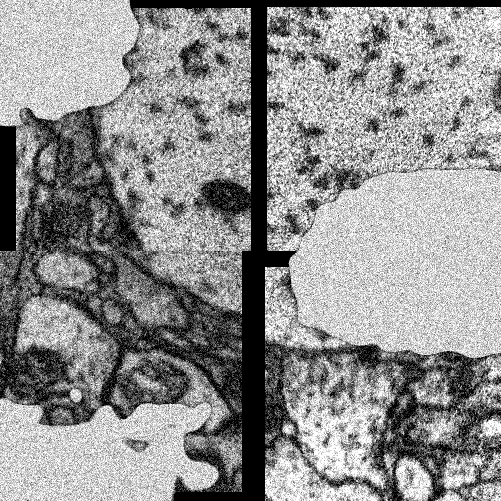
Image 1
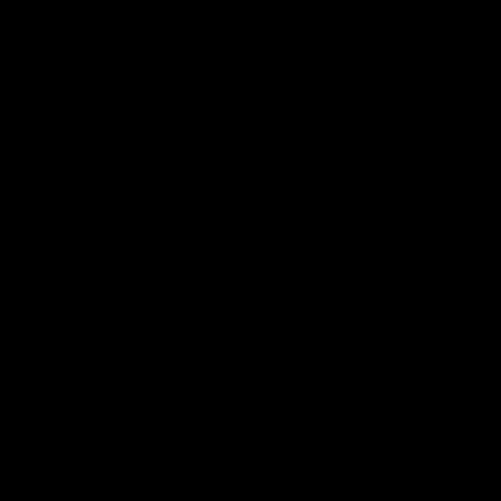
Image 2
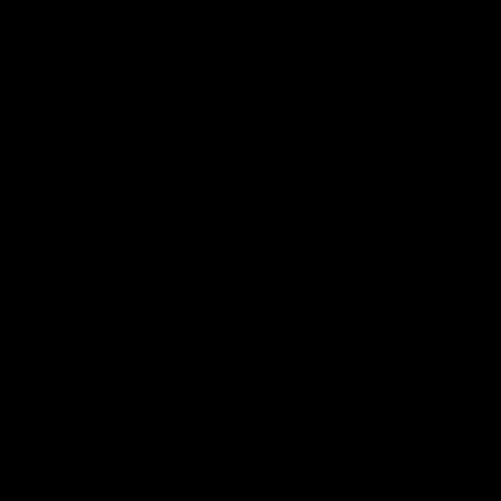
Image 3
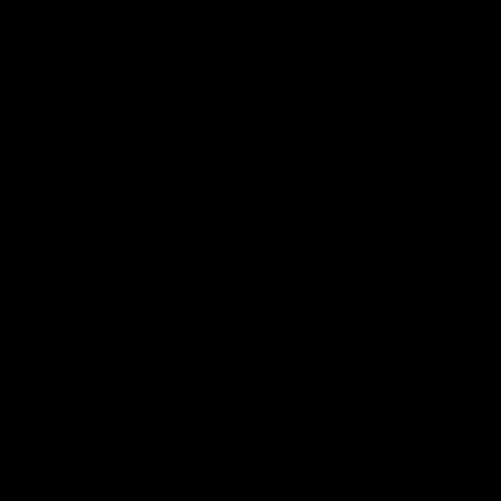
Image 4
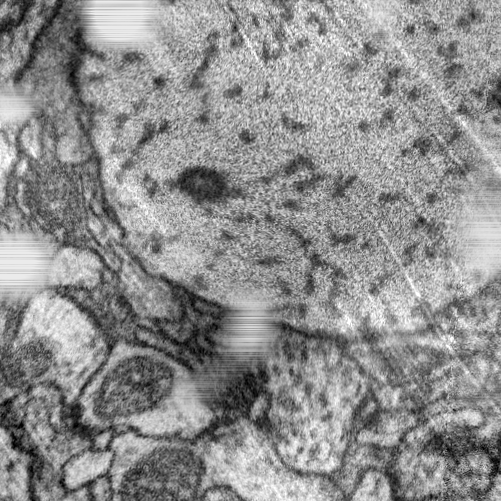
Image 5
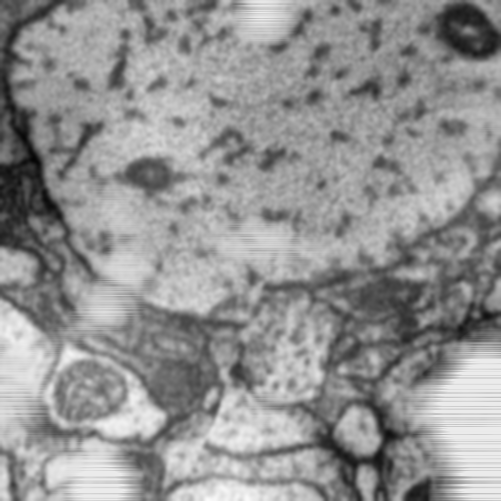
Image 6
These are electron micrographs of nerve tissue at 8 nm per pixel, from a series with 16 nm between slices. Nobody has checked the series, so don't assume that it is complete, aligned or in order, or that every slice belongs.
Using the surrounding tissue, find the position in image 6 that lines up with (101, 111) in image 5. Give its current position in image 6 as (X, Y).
(35, 115)

